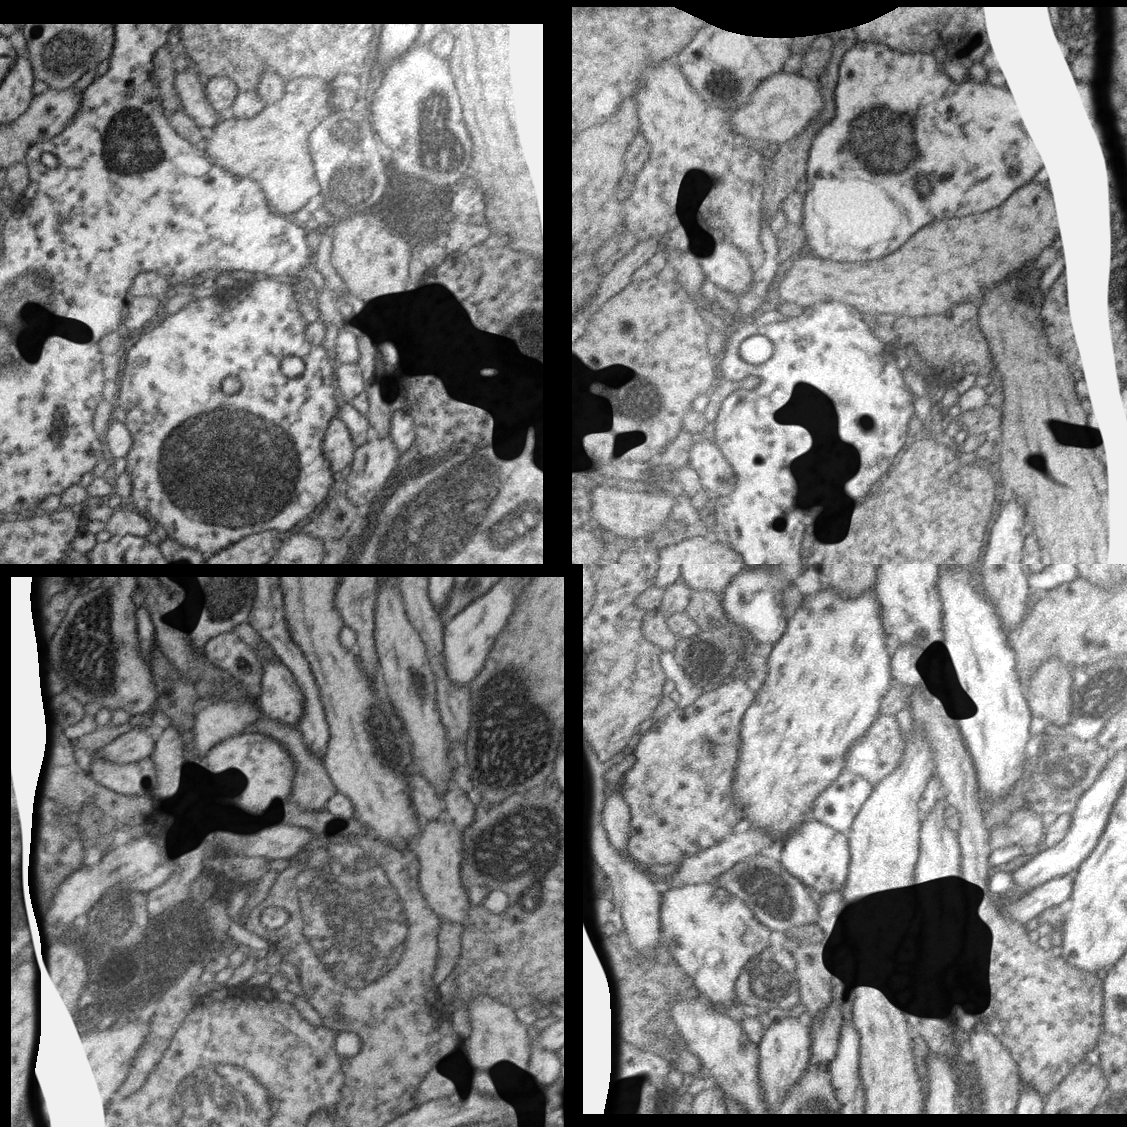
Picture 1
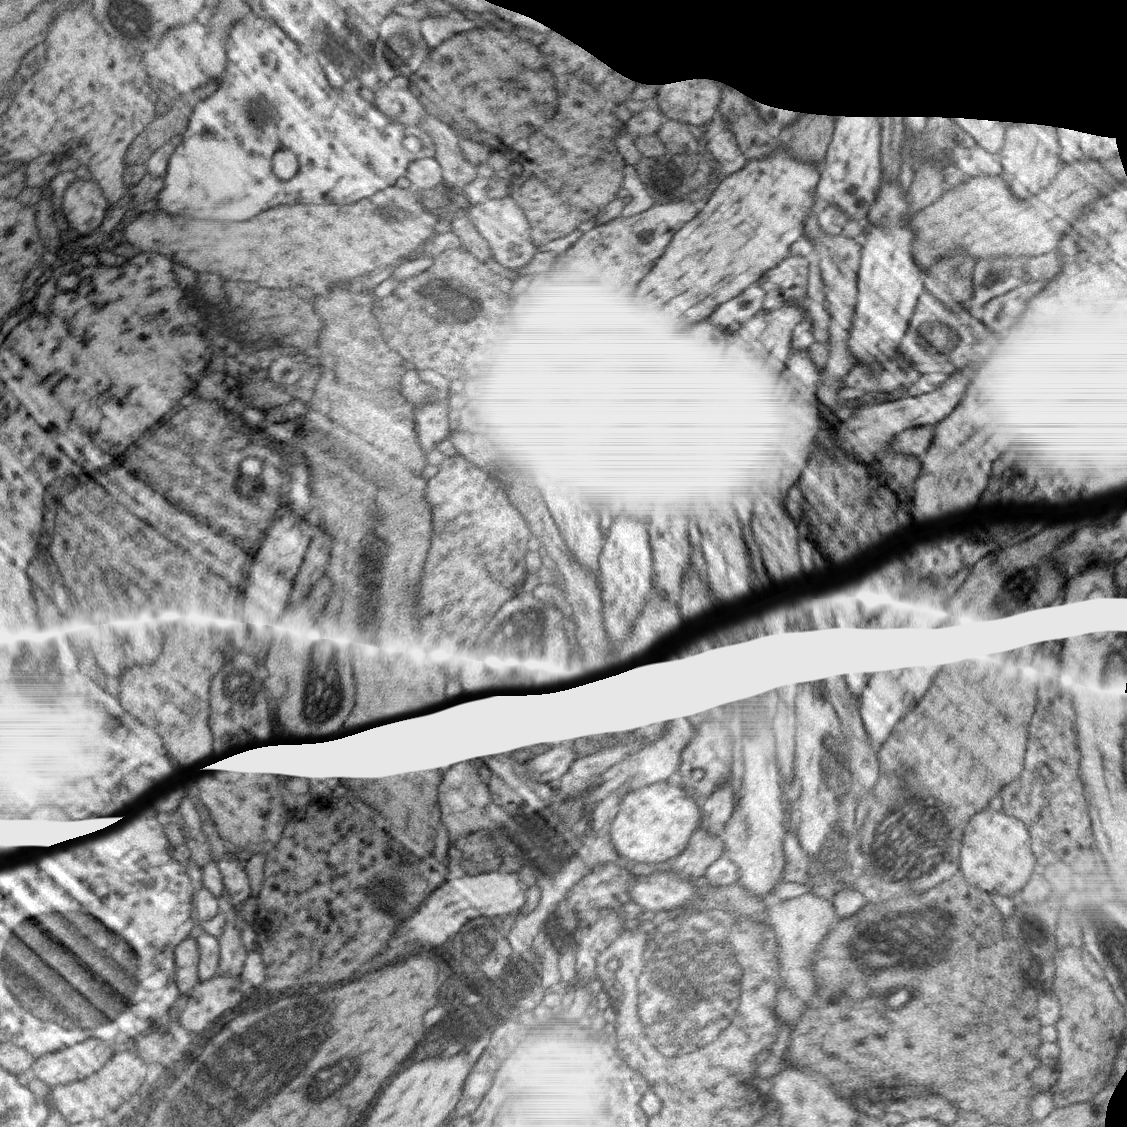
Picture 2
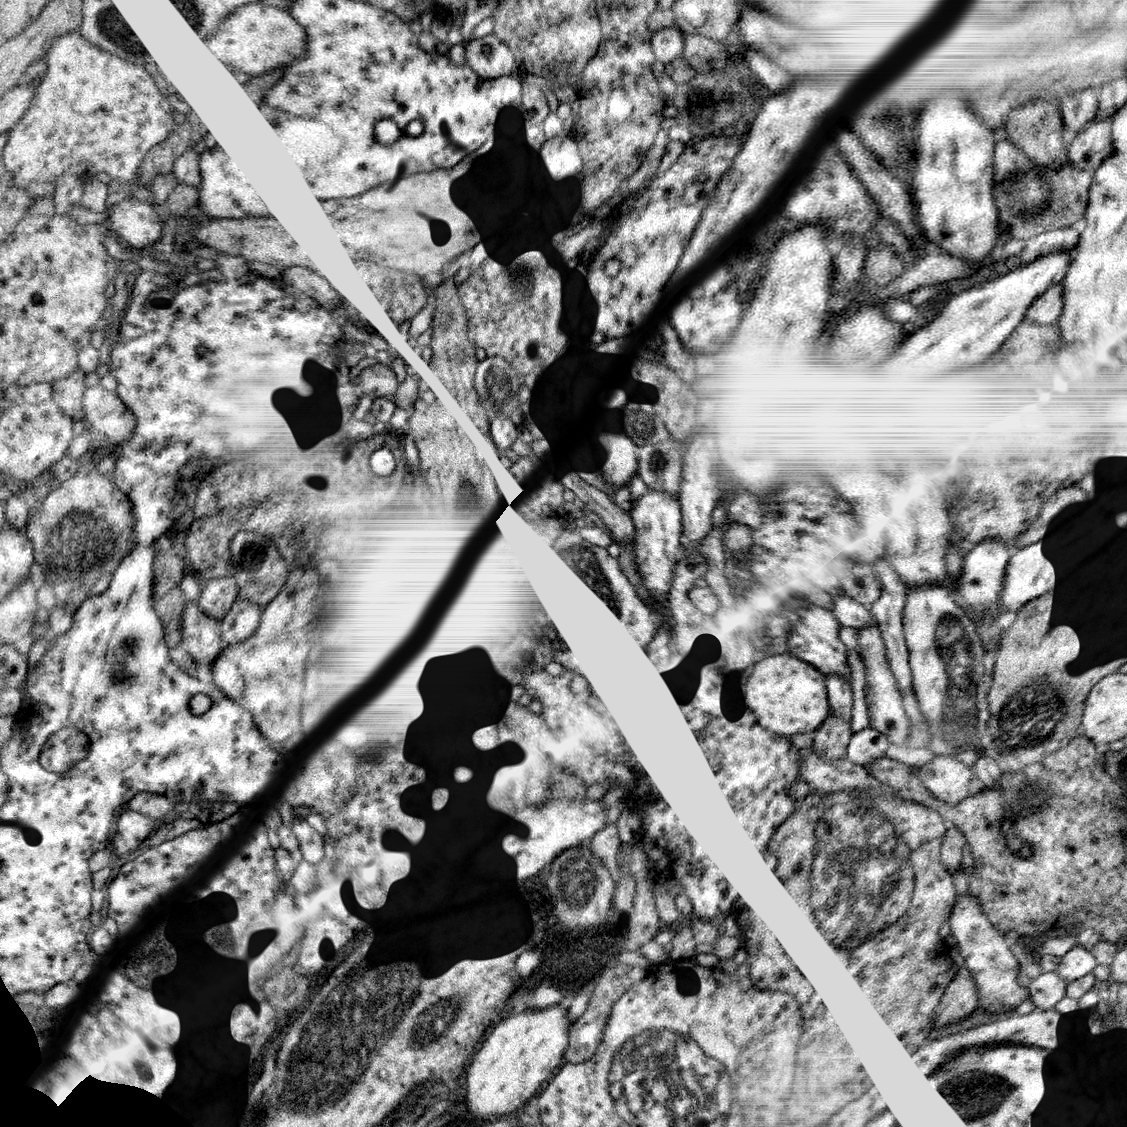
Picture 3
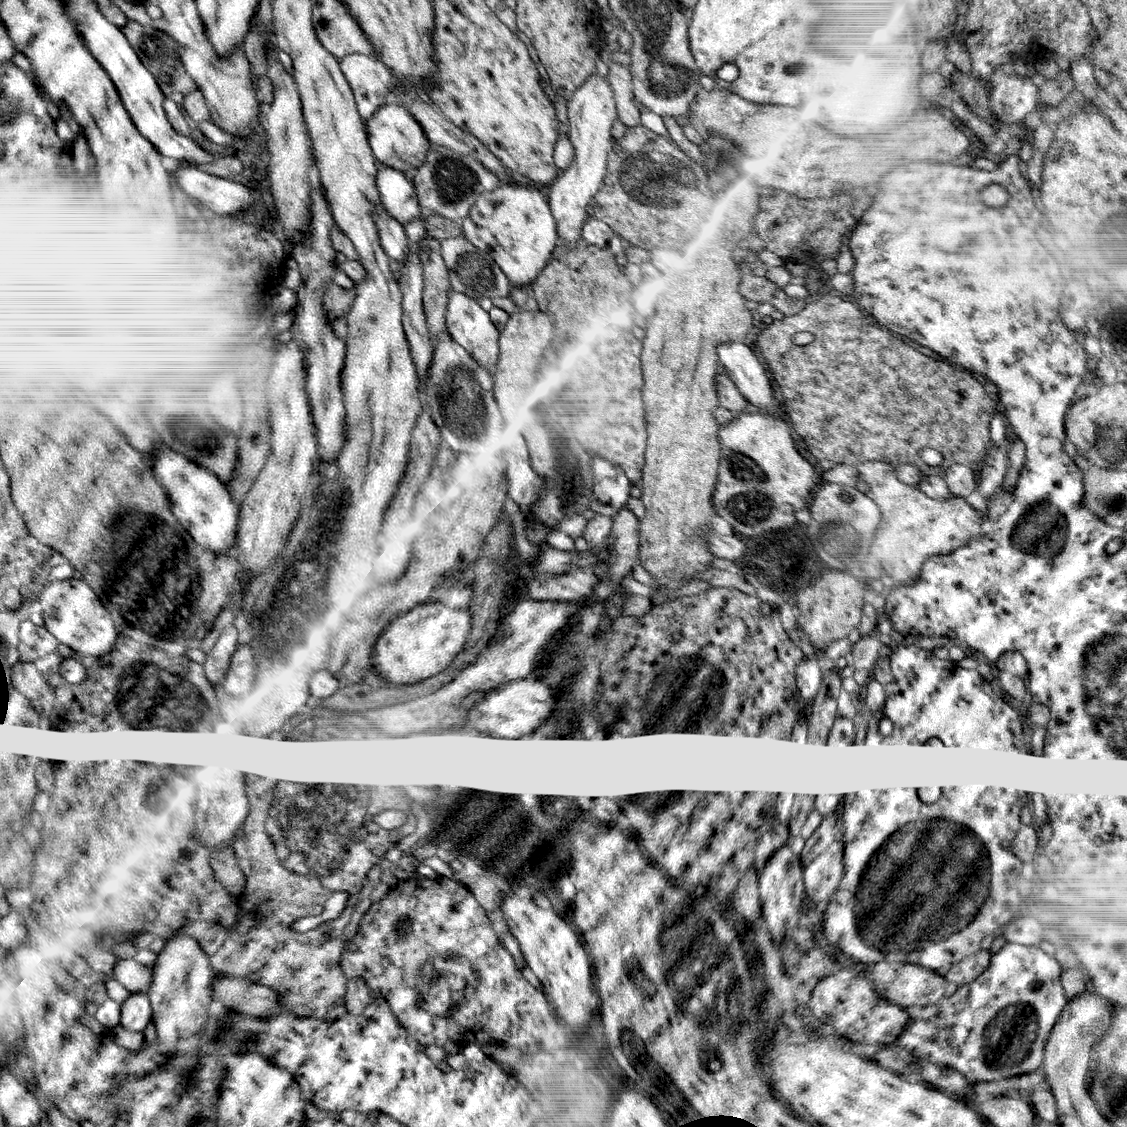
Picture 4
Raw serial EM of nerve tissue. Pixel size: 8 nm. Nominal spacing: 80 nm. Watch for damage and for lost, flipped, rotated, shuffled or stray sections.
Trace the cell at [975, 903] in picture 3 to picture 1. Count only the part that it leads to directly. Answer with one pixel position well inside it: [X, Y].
[499, 1046]

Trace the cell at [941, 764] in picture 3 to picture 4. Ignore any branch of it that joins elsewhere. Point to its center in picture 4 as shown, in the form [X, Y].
[223, 802]

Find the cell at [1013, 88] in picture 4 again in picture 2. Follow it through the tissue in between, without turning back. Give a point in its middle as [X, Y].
[85, 207]

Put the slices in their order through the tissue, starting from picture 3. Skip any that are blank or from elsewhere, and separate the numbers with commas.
3, 2, 1, 4

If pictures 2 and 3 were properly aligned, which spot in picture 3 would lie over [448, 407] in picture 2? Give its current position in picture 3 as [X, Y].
[513, 403]

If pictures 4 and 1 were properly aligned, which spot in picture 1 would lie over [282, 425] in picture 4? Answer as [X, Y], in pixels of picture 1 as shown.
[396, 588]

